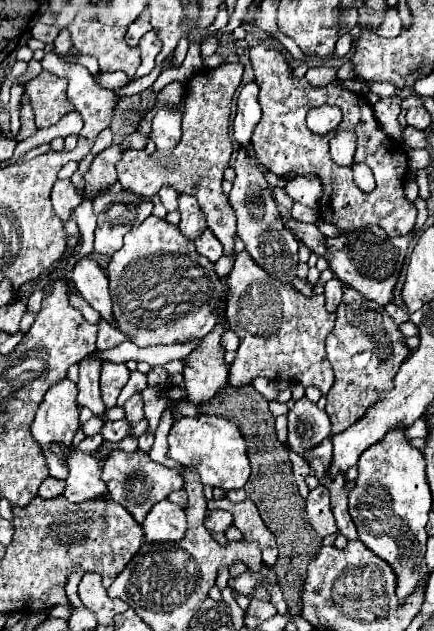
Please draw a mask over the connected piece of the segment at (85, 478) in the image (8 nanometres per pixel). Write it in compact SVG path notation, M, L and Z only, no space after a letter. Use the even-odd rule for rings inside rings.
M52 445L52 451L62 459L62 463L68 469L64 497L70 503L82 503L86 499L102 497L108 493L106 483L102 481L102 465L92 457L92 453L84 453L76 447L64 447L64 445Z

